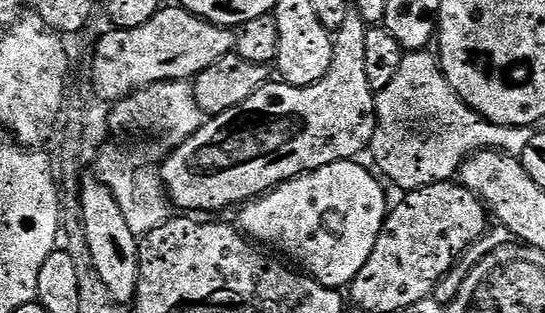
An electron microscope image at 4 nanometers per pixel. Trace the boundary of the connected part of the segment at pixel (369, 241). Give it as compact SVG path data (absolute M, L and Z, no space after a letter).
M356 160L335 162L276 187L239 211L239 225L245 231L253 230L254 233L261 234L270 245L281 250L281 255L289 254L284 256L291 259L303 273L317 278L324 286L345 288L351 282L353 285L371 260L390 213L390 201L384 195L379 180L366 167L359 166L360 164Z

